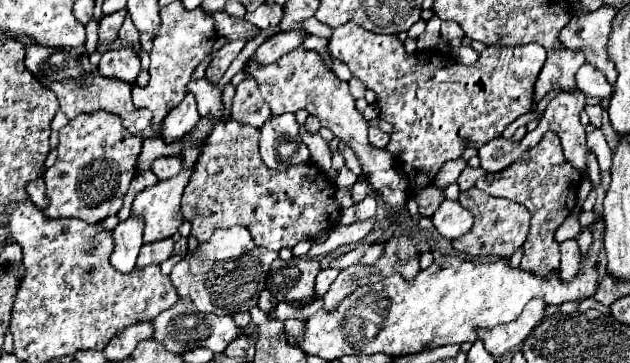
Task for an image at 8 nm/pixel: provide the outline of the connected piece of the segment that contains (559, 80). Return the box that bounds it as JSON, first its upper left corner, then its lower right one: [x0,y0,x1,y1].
[534,48,586,104]

